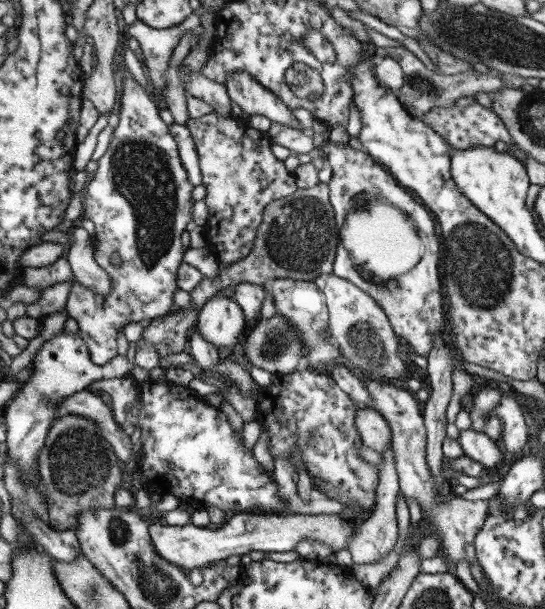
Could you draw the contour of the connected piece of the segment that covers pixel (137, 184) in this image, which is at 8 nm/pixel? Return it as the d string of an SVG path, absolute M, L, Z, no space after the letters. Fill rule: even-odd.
M122 54L118 55L117 70L121 72L123 78L124 87L121 97L121 109L119 110L119 124L114 128L112 133L112 139L110 144L104 153L104 155L97 161L97 170L91 174L90 180L87 187L83 190L82 204L83 206L83 216L91 221L95 225L95 233L93 235L93 246L94 246L94 259L95 262L109 275L110 278L110 291L108 295L102 297L97 294L92 288L82 285L81 283L75 283L71 287L68 294L68 302L66 303L67 315L73 319L77 320L79 323L78 335L85 341L87 345L90 359L98 365L108 363L115 355L118 354L116 348L116 335L119 330L122 330L127 324L135 324L135 322L153 322L161 318L161 316L171 316L173 311L177 309L173 300L174 292L179 289L176 283L176 276L179 265L183 262L183 257L185 251L183 250L183 244L181 237L185 230L189 230L192 226L192 213L193 213L193 198L191 198L191 193L193 193L193 184L189 184L189 178L187 178L187 172L183 168L179 153L178 144L170 133L169 126L161 119L159 115L160 108L155 105L155 102L149 97L149 92L142 88L140 84L134 81L131 73L125 68ZM111 256L117 256L121 259L121 264L119 266L113 266L111 264Z

